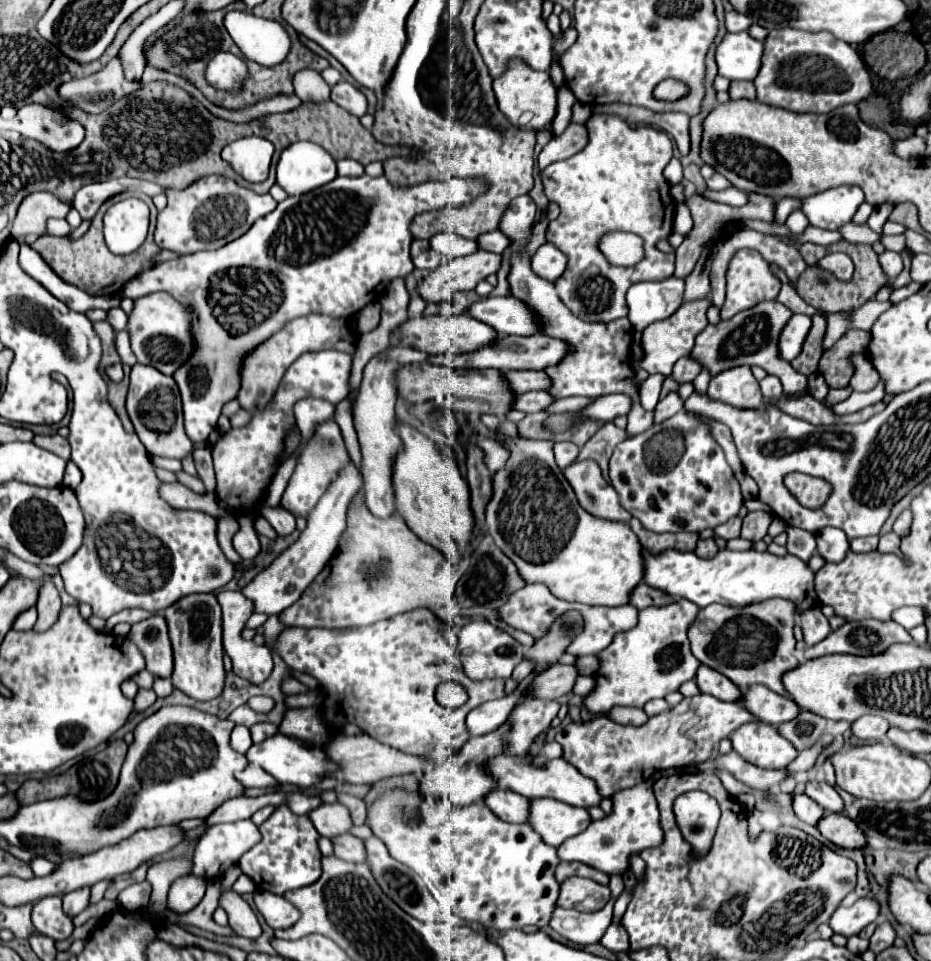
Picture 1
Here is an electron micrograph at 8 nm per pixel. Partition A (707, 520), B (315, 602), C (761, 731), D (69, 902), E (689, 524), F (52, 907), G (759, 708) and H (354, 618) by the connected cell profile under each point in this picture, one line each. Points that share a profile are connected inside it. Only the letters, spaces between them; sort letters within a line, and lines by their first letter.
A E
B H
C
D
F
G

